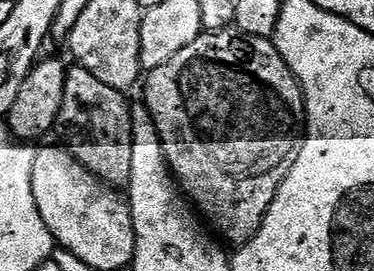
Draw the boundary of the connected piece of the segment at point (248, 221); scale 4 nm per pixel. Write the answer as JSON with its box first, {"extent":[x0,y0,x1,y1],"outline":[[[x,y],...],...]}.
{"extent":[142,29,305,249],"outline":[[[229,29],[227,31],[202,33],[197,39],[190,41],[190,45],[186,45],[186,49],[178,49],[178,53],[174,53],[174,57],[170,57],[170,61],[153,67],[147,72],[146,78],[142,83],[143,87],[144,96],[142,96],[142,102],[152,115],[172,178],[176,180],[181,192],[187,196],[193,208],[202,215],[204,213],[205,216],[203,215],[203,218],[206,220],[207,226],[225,244],[233,243],[233,248],[236,249],[243,247],[245,243],[249,243],[258,233],[258,229],[264,220],[264,214],[267,213],[274,201],[274,197],[278,193],[278,189],[282,185],[282,181],[288,176],[296,160],[298,140],[302,135],[302,116],[305,114],[304,91],[296,79],[296,74],[288,68],[286,61],[278,53],[276,44],[272,39],[254,37],[235,29]]]}

